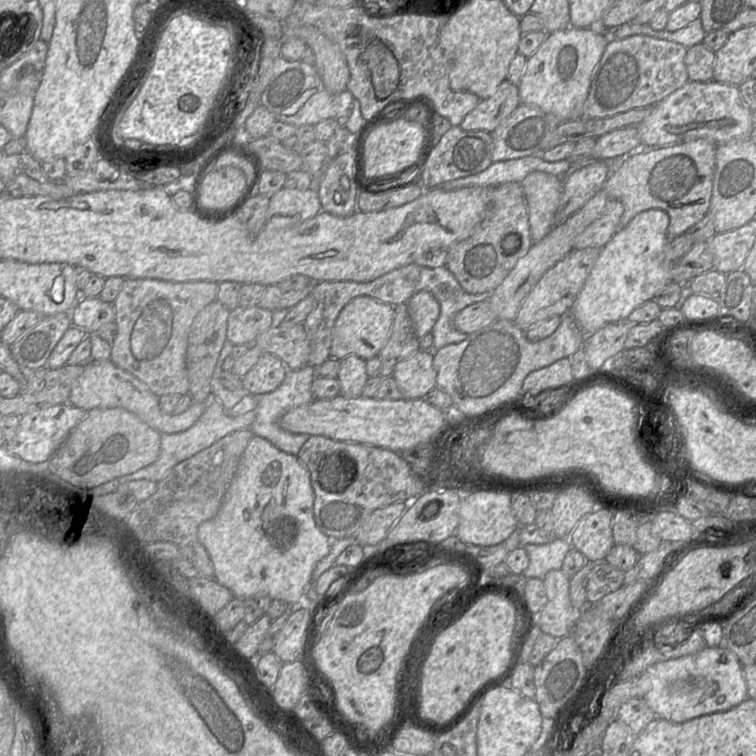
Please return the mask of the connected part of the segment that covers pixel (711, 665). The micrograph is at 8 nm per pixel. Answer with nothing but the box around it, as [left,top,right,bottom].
[642,646,746,724]

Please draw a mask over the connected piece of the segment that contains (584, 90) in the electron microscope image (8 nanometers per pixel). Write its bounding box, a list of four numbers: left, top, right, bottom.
[518,22,608,121]

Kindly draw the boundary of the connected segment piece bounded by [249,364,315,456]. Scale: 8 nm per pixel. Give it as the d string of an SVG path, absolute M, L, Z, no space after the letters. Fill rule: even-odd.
M308 364L301 369L287 371L283 382L274 391L255 396L257 398L257 405L254 410L255 419L249 428L252 434L266 439L273 446L285 453L297 456L299 450L310 435L295 434L285 431L280 427L279 421L281 417L291 409L306 405L314 399L311 392L311 385L314 377L315 367Z

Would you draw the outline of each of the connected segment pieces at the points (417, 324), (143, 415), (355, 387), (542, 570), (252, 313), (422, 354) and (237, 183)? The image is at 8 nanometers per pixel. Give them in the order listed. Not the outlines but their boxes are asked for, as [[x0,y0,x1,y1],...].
[[407,291,440,339],[67,360,206,434],[336,355,368,398],[523,538,572,579],[226,306,273,345],[391,349,436,399],[197,166,245,213]]

